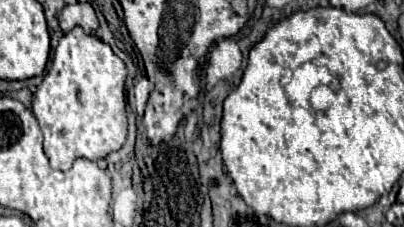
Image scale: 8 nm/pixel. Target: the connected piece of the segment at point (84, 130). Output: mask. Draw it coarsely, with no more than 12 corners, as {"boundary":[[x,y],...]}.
{"boundary":[[63,34],[31,106],[65,172],[125,144],[123,60]]}

